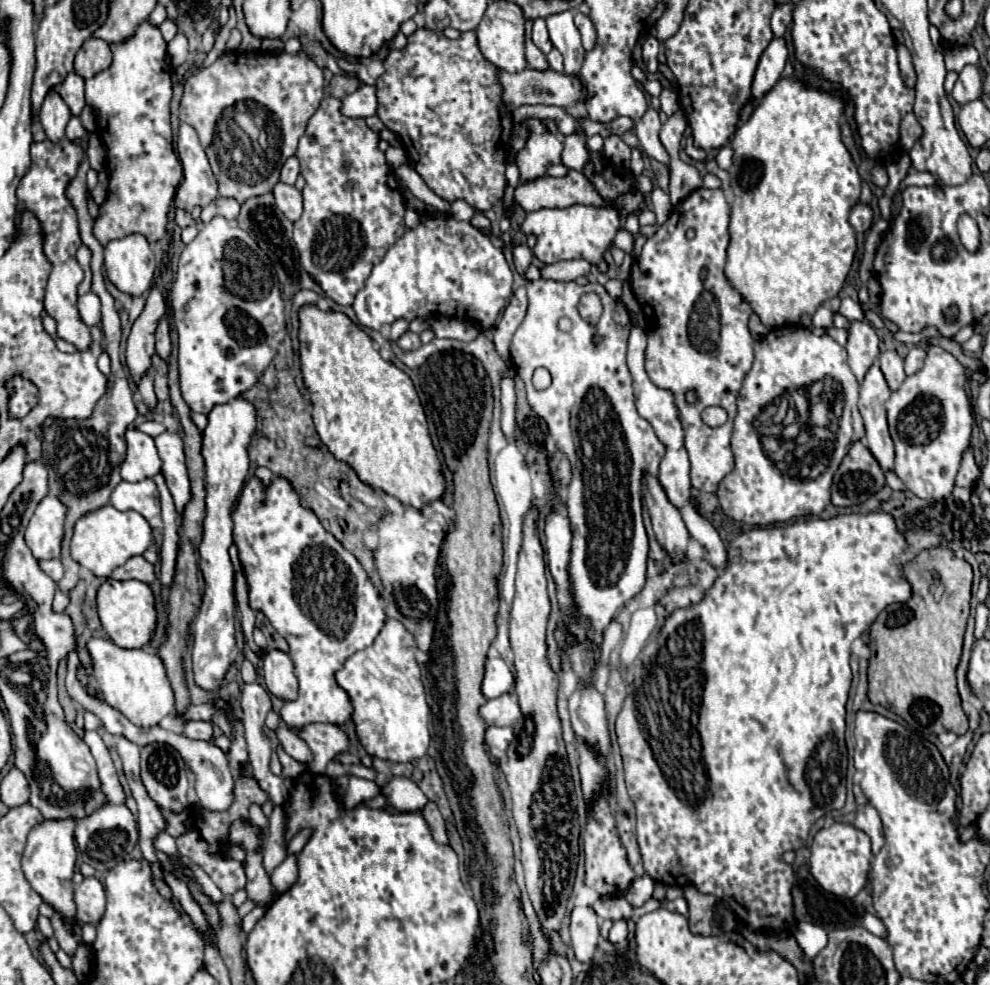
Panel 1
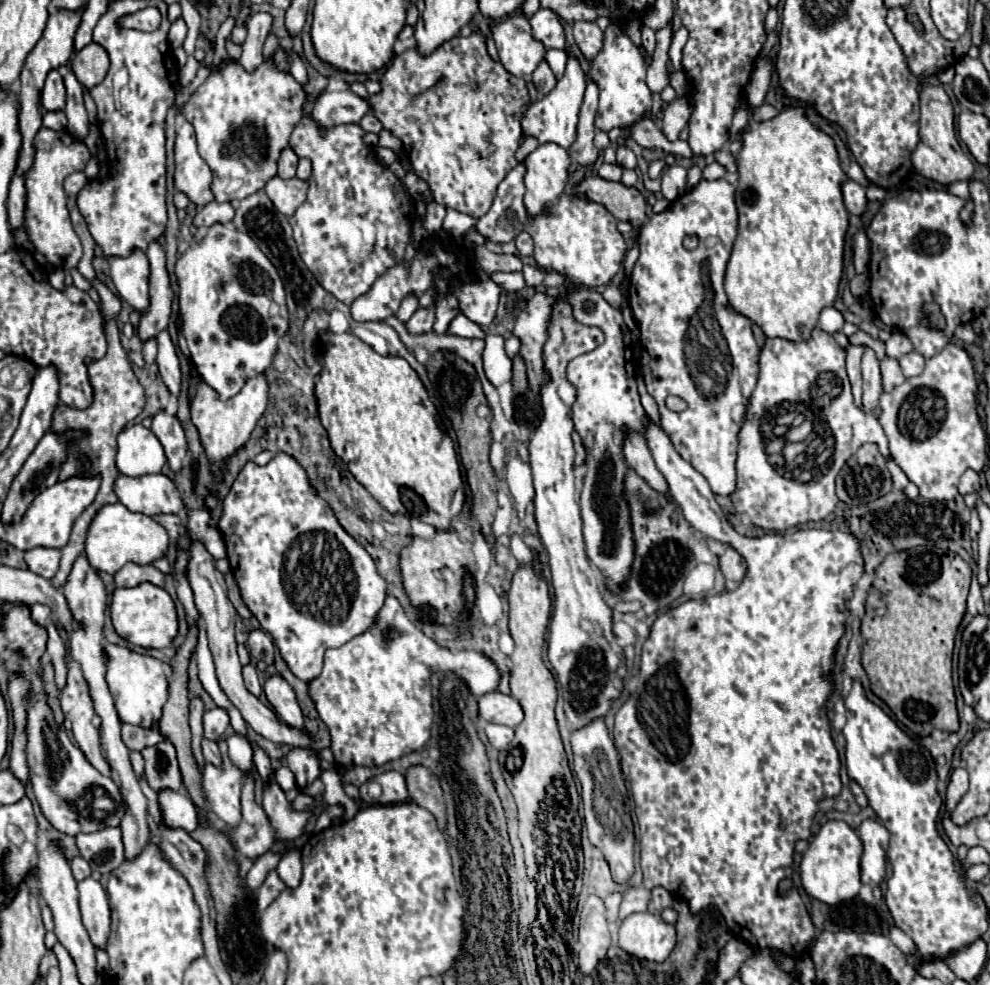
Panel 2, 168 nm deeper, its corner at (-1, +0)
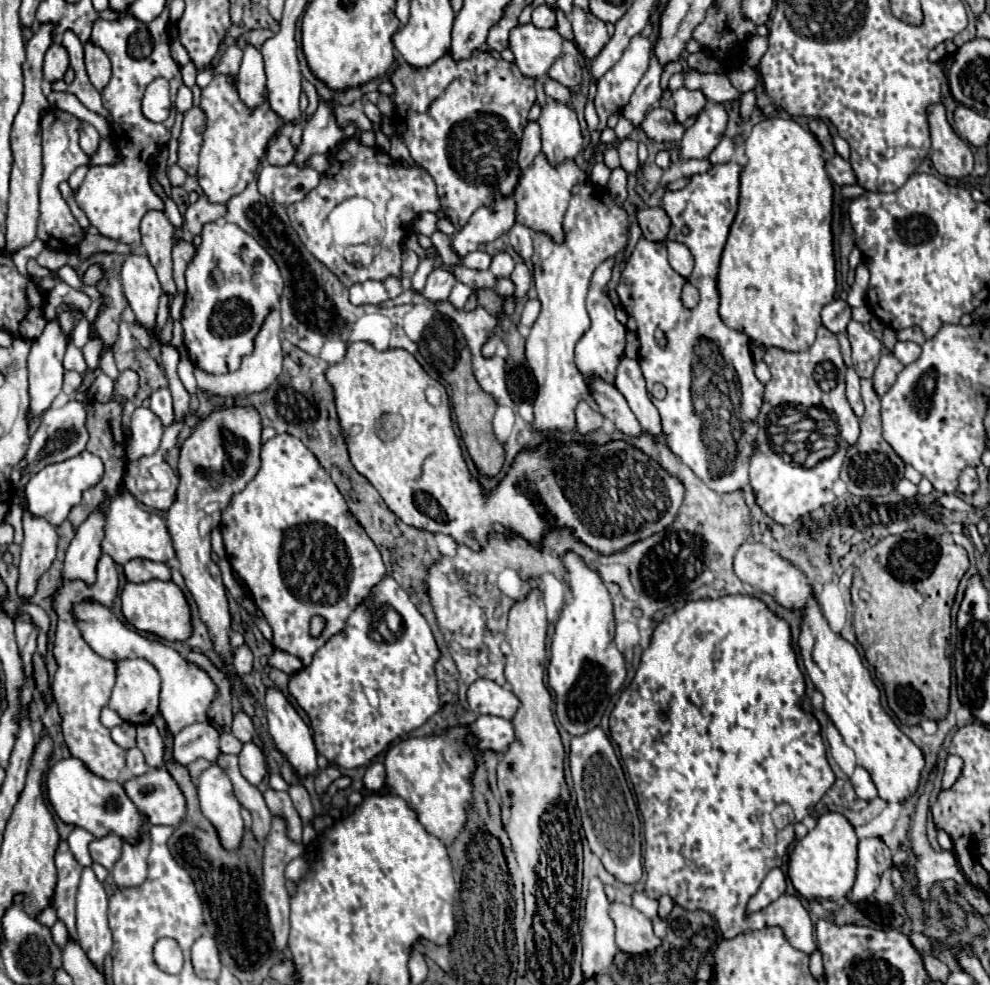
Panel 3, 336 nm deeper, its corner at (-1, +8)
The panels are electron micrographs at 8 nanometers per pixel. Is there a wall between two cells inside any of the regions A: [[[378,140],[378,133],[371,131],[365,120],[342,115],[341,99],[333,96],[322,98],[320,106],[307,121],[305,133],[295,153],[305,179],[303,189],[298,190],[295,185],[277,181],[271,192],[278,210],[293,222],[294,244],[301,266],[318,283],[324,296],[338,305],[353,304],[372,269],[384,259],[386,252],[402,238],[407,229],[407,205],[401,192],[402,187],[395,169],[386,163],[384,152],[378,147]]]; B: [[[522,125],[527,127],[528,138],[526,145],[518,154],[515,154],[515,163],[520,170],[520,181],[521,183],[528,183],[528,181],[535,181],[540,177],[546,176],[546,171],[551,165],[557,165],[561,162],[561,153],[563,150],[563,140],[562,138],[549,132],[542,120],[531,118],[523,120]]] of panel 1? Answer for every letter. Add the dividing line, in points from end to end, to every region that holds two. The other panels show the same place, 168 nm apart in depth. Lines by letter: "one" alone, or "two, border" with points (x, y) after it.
A: two, border (301, 190), (301, 215), (292, 221)
B: one

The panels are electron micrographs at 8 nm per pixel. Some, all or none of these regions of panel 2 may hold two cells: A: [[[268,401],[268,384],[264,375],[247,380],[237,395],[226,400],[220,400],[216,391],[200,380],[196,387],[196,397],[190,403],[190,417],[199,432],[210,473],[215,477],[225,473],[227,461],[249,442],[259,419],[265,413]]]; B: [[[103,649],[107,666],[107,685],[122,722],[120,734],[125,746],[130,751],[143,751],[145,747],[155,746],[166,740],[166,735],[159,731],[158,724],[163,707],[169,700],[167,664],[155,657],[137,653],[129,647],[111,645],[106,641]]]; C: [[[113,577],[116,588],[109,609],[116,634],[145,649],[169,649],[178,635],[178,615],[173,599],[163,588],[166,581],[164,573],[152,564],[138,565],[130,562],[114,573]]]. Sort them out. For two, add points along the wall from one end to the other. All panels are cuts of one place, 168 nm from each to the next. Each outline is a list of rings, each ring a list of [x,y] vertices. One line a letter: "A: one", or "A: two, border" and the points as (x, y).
A: one
B: two, border (122, 723), (127, 722), (146, 727), (157, 726)
C: two, border (116, 587), (135, 586), (140, 582), (148, 581), (162, 588)

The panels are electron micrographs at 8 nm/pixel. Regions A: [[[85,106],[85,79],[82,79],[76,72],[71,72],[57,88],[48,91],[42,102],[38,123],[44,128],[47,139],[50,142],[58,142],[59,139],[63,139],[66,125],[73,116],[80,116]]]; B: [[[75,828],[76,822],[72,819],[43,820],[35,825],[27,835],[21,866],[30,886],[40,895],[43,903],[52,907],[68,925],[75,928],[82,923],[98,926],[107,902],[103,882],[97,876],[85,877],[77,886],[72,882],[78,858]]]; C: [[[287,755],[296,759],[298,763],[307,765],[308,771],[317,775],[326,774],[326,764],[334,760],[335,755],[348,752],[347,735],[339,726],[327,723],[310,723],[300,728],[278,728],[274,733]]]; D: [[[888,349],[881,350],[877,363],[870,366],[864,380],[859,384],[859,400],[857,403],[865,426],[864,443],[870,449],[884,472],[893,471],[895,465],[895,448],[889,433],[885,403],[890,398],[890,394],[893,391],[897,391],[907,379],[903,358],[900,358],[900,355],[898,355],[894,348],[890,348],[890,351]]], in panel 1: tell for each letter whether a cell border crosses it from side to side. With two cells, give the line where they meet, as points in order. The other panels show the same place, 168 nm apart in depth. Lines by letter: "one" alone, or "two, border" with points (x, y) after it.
A: two, border (57, 88), (57, 92), (72, 116)
B: two, border (75, 886), (73, 900), (78, 924)
C: two, border (294, 729), (294, 732), (307, 746), (312, 755), (312, 760), (307, 765)
D: two, border (877, 362), (887, 386), (892, 392)

